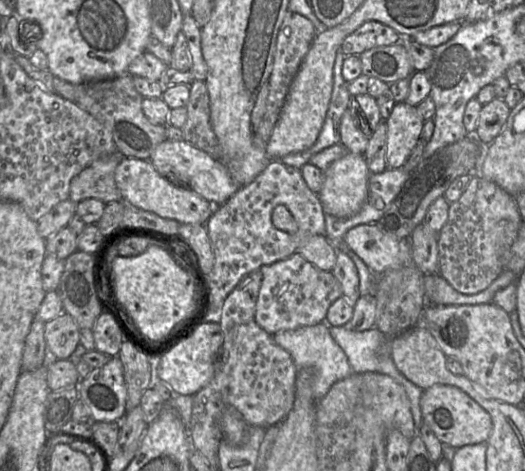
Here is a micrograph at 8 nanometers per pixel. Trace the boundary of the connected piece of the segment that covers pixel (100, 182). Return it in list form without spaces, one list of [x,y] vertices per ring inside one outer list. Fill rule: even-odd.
[[[119,153],[110,154],[82,170],[70,183],[69,199],[76,203],[89,198],[99,199],[105,204],[122,201],[114,179],[115,169],[122,158]]]

